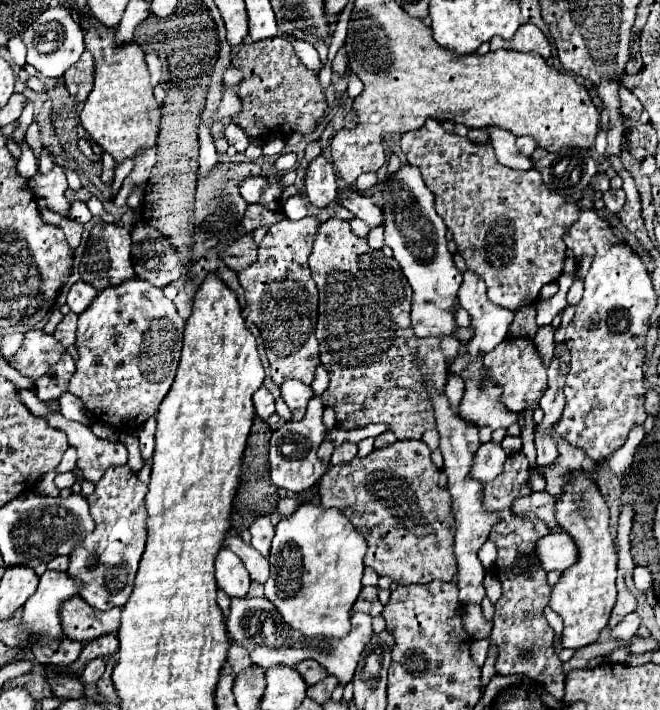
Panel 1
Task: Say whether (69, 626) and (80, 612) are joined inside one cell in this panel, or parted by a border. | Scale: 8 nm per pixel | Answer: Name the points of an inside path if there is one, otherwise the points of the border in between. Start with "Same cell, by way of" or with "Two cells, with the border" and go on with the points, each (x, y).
Same cell, by way of (75, 619)

